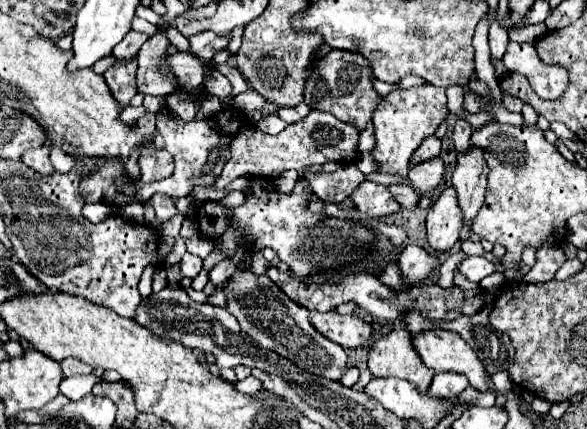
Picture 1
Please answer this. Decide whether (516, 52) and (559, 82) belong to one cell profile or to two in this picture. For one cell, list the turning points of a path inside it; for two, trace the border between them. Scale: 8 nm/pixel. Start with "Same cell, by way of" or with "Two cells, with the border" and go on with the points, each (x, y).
Same cell, by way of (521, 57), (556, 75)

